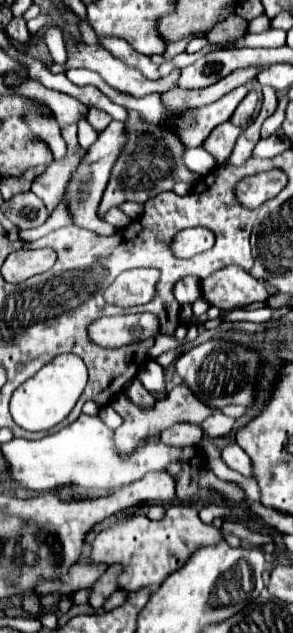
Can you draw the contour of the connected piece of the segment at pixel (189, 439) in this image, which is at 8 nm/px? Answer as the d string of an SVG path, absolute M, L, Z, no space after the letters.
M177 423L177 427L169 427L161 433L163 443L177 445L177 447L199 445L201 437L203 437L201 425L193 425L193 423Z

